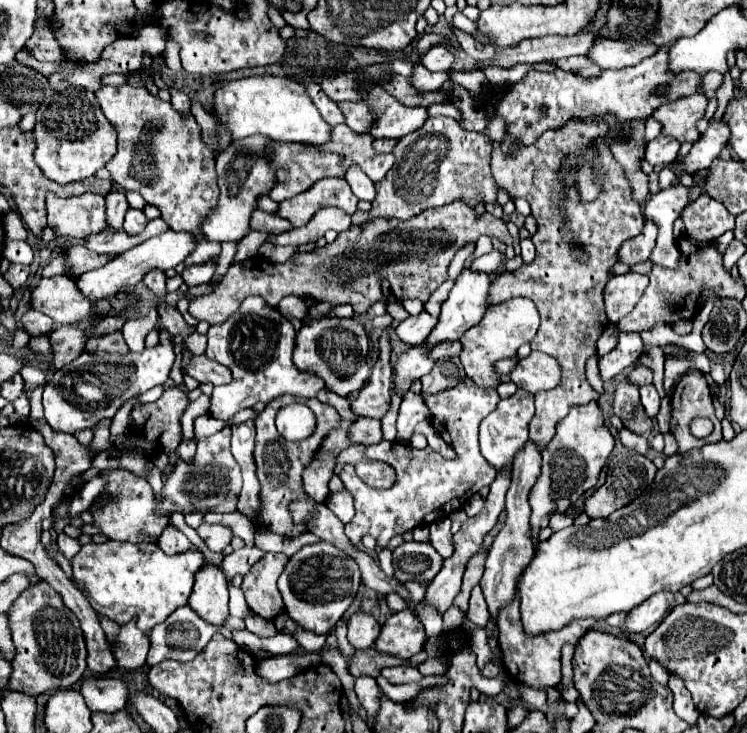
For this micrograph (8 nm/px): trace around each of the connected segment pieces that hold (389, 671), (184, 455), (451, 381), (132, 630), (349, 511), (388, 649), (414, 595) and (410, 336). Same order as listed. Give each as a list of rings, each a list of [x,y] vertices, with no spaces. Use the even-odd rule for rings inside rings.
[[[396,666],[396,668],[384,668],[382,676],[392,684],[408,684],[408,682],[422,682],[422,674],[416,668]]]
[[[193,438],[190,440],[182,440],[176,452],[184,461],[191,462],[196,453],[196,449],[197,444],[195,439]]]
[[[440,358],[436,360],[432,372],[422,376],[422,392],[424,394],[436,394],[454,388],[456,384],[464,382],[466,372],[458,358]]]
[[[132,622],[132,624],[126,624],[120,628],[120,634],[116,638],[114,658],[120,668],[136,670],[146,664],[148,648],[150,648],[148,636],[144,632],[140,632],[138,626]]]
[[[344,490],[344,492],[332,492],[326,504],[344,524],[350,522],[354,518],[354,504],[352,504],[352,496]]]
[[[412,610],[394,612],[382,626],[380,636],[374,642],[374,650],[398,658],[412,658],[424,648],[424,628],[416,620]]]
[[[408,580],[404,582],[404,588],[408,590],[410,594],[410,604],[418,604],[426,592],[426,586],[424,584],[416,584],[416,580]]]
[[[420,312],[418,316],[410,316],[408,320],[400,322],[396,326],[396,334],[402,342],[406,342],[410,346],[418,346],[428,338],[428,334],[436,326],[436,322],[438,320],[434,316],[430,316],[428,312]]]

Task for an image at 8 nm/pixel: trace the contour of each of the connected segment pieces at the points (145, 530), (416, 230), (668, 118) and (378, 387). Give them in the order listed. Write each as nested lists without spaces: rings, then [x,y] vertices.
[[[116,468],[116,470],[104,470],[98,476],[104,478],[106,486],[100,492],[100,498],[106,500],[106,504],[92,504],[90,514],[94,518],[94,526],[102,530],[104,536],[110,540],[120,540],[120,542],[154,542],[164,528],[168,526],[168,516],[158,514],[156,510],[156,500],[152,486],[144,480],[128,472],[126,468]]]
[[[464,200],[424,210],[410,220],[378,218],[364,226],[352,224],[348,230],[340,232],[332,244],[312,252],[298,252],[284,264],[272,264],[264,258],[250,258],[242,264],[234,262],[212,294],[190,300],[188,314],[196,322],[206,320],[212,326],[222,324],[240,308],[246,296],[262,296],[274,308],[284,296],[328,302],[332,308],[352,304],[354,310],[362,314],[382,298],[384,280],[390,282],[390,290],[398,300],[418,298],[426,302],[430,294],[446,282],[446,270],[454,254],[466,244],[476,242],[482,234],[512,244],[506,224],[500,218],[488,212],[478,214],[474,206]]]
[[[692,94],[662,104],[660,108],[656,108],[652,118],[662,124],[662,136],[676,138],[680,144],[694,144],[700,136],[700,132],[696,130],[696,122],[704,116],[704,110],[706,98],[702,94]]]
[[[390,328],[380,336],[380,356],[372,368],[368,384],[354,394],[350,408],[358,416],[384,418],[390,410],[390,384],[392,384],[392,366],[390,366]]]

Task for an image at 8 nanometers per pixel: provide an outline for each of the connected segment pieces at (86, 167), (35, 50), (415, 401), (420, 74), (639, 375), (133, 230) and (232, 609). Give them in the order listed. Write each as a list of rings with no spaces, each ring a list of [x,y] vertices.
[[[68,88],[44,100],[36,112],[34,160],[46,178],[58,184],[70,184],[96,174],[116,154],[116,132],[100,110],[94,92]]]
[[[50,26],[34,32],[32,38],[26,42],[26,50],[40,62],[44,62],[44,60],[48,60],[48,62],[64,60],[62,48],[60,48],[60,44],[56,44],[56,38],[52,36]]]
[[[408,390],[408,394],[404,394],[402,398],[402,404],[400,404],[400,410],[398,410],[398,440],[400,442],[408,442],[412,432],[414,432],[414,426],[422,420],[430,420],[430,410],[428,406],[424,404],[424,398],[422,394],[416,394],[412,390]]]
[[[422,62],[414,64],[412,76],[410,76],[410,84],[412,88],[416,88],[416,92],[430,92],[430,90],[440,90],[440,86],[448,80],[446,72],[430,72],[428,68],[424,68]]]
[[[640,364],[640,366],[636,366],[630,374],[628,374],[628,378],[634,382],[634,384],[638,384],[638,386],[644,386],[644,384],[650,384],[652,382],[652,376],[654,376],[654,372],[646,366],[646,364]]]
[[[130,208],[130,210],[126,212],[124,230],[126,230],[130,236],[140,234],[140,232],[146,228],[146,224],[148,224],[148,218],[144,216],[144,212],[142,212],[142,210],[134,210],[134,208]]]
[[[226,576],[228,580],[229,590],[229,612],[230,615],[244,619],[246,614],[250,611],[242,590],[238,587],[234,587],[231,583],[231,579]]]

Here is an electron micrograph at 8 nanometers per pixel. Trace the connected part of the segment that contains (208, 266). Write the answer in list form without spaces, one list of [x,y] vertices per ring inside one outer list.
[[[208,260],[208,262],[202,262],[202,264],[194,264],[192,268],[184,268],[182,272],[182,278],[188,286],[198,286],[198,284],[204,284],[204,282],[210,282],[214,272],[216,272],[216,264],[214,260]]]

